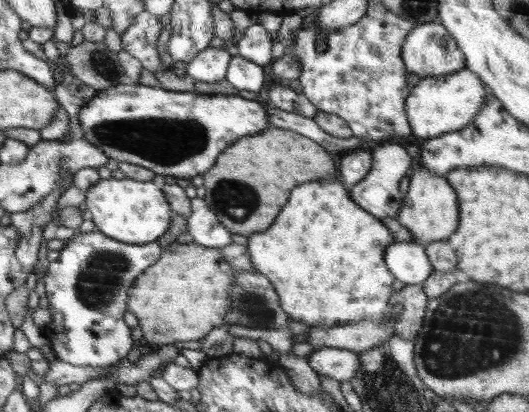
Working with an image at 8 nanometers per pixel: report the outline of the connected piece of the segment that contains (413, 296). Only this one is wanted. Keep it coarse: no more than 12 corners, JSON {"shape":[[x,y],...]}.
{"shape":[[422,284],[396,290],[403,311],[393,320],[395,336],[421,331],[428,297]]}

